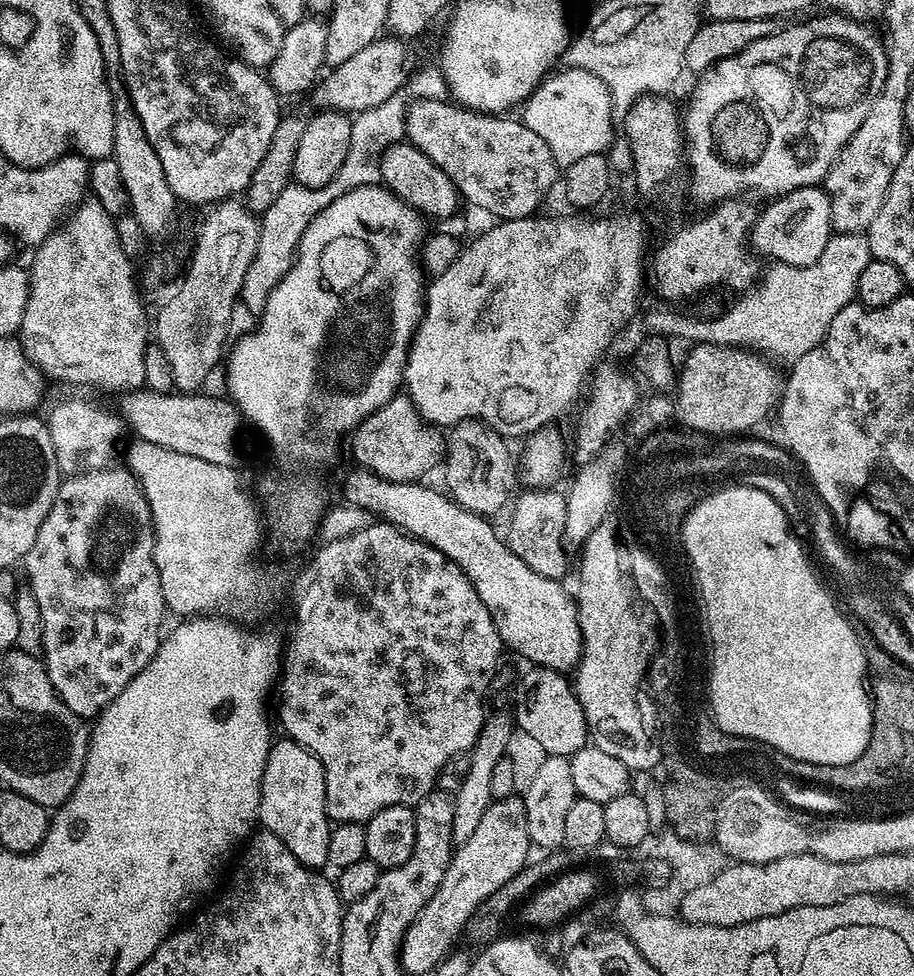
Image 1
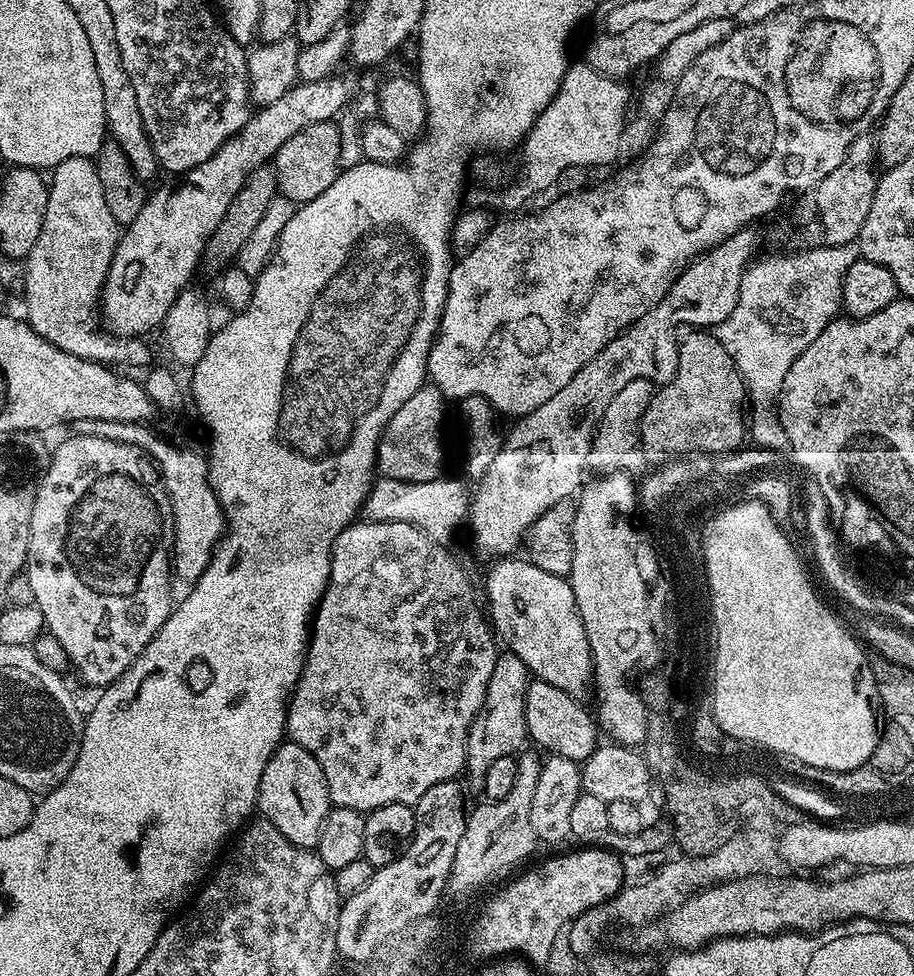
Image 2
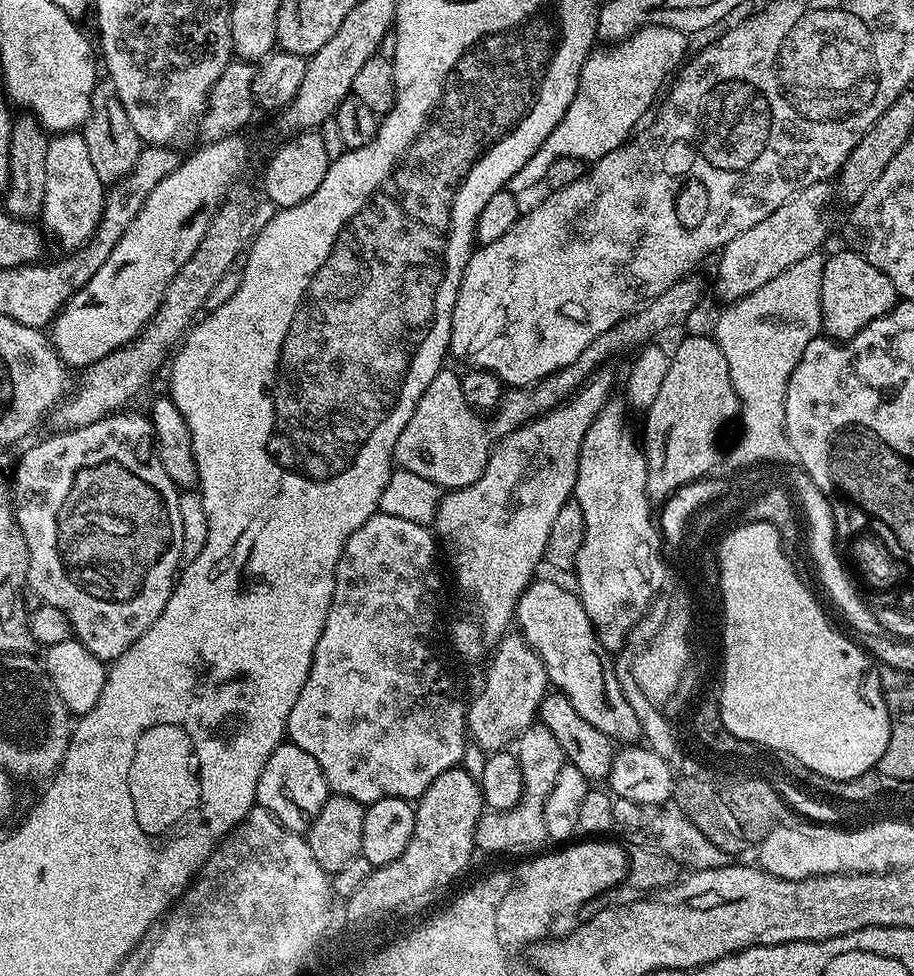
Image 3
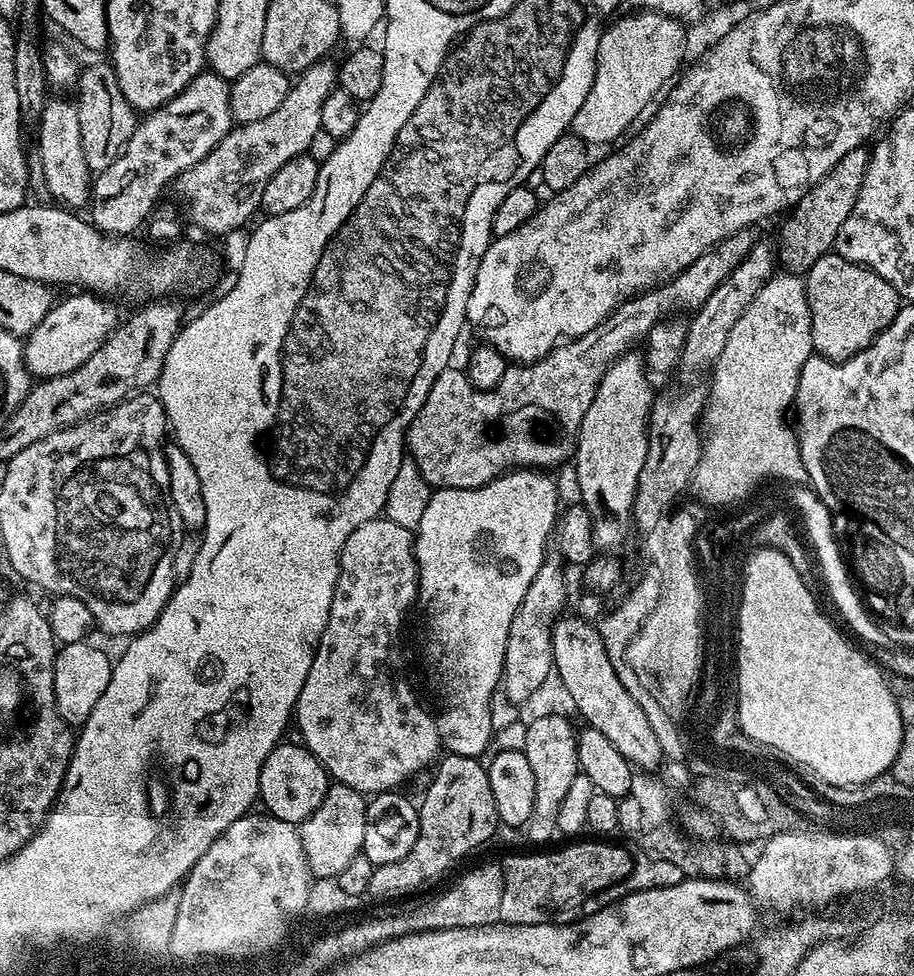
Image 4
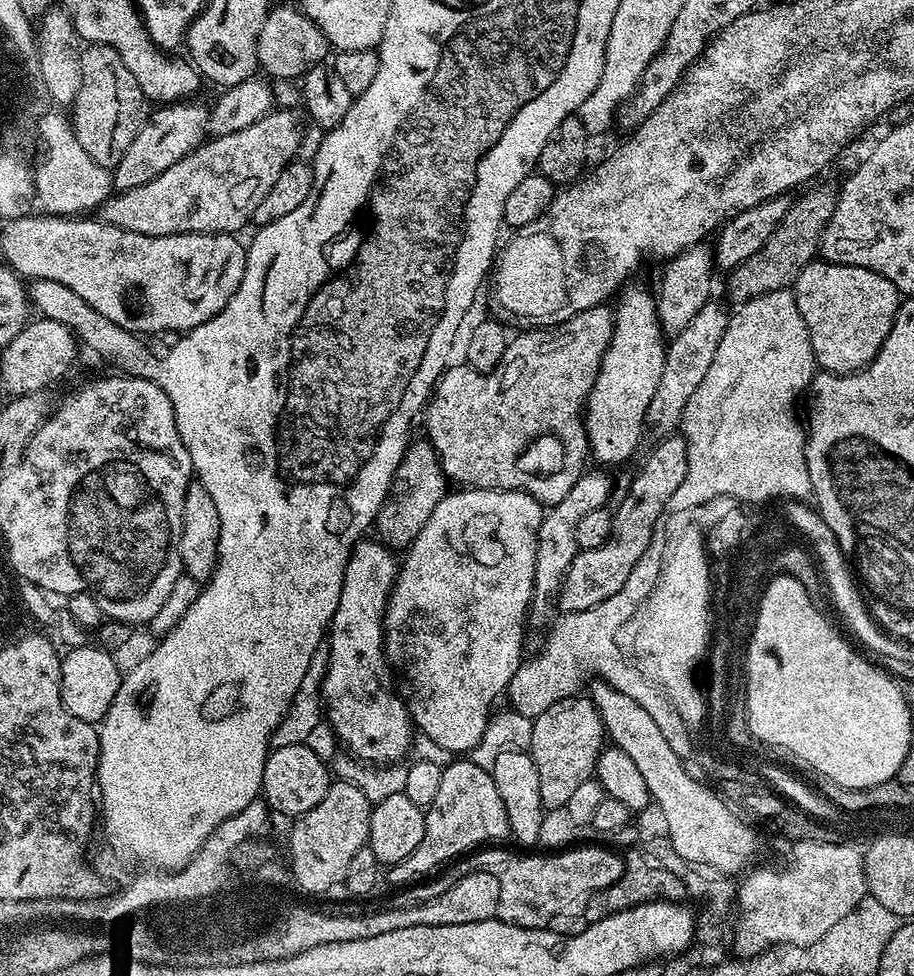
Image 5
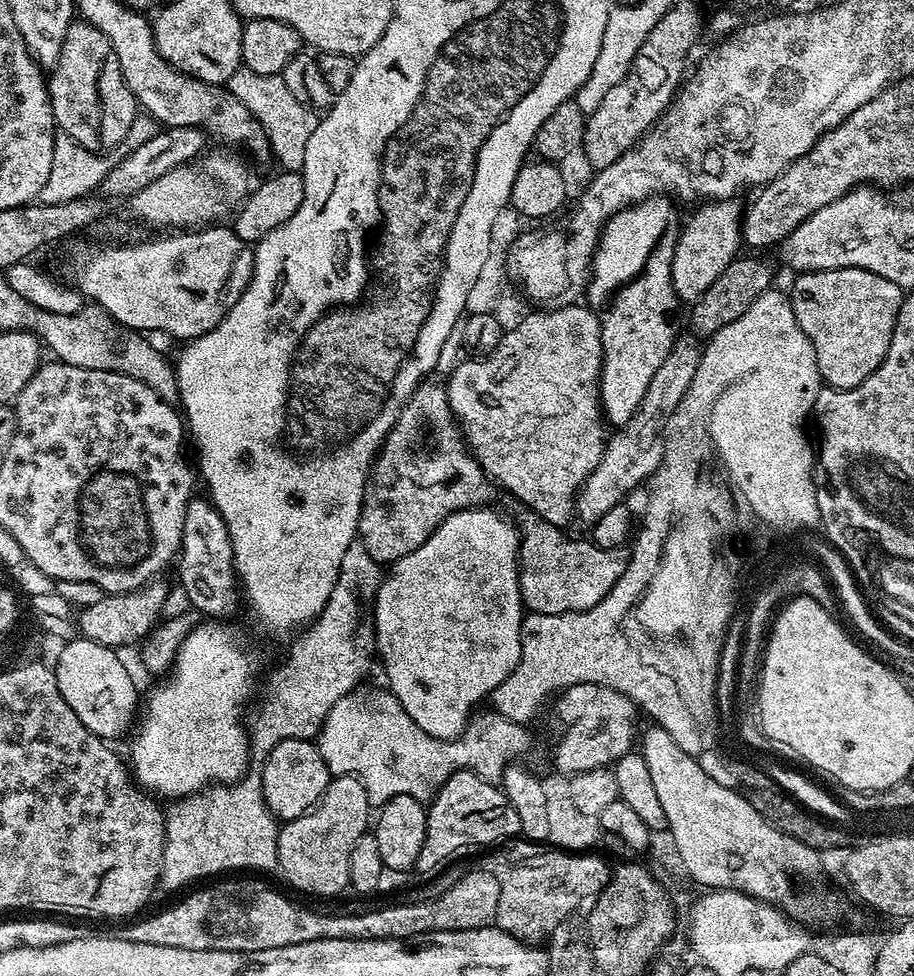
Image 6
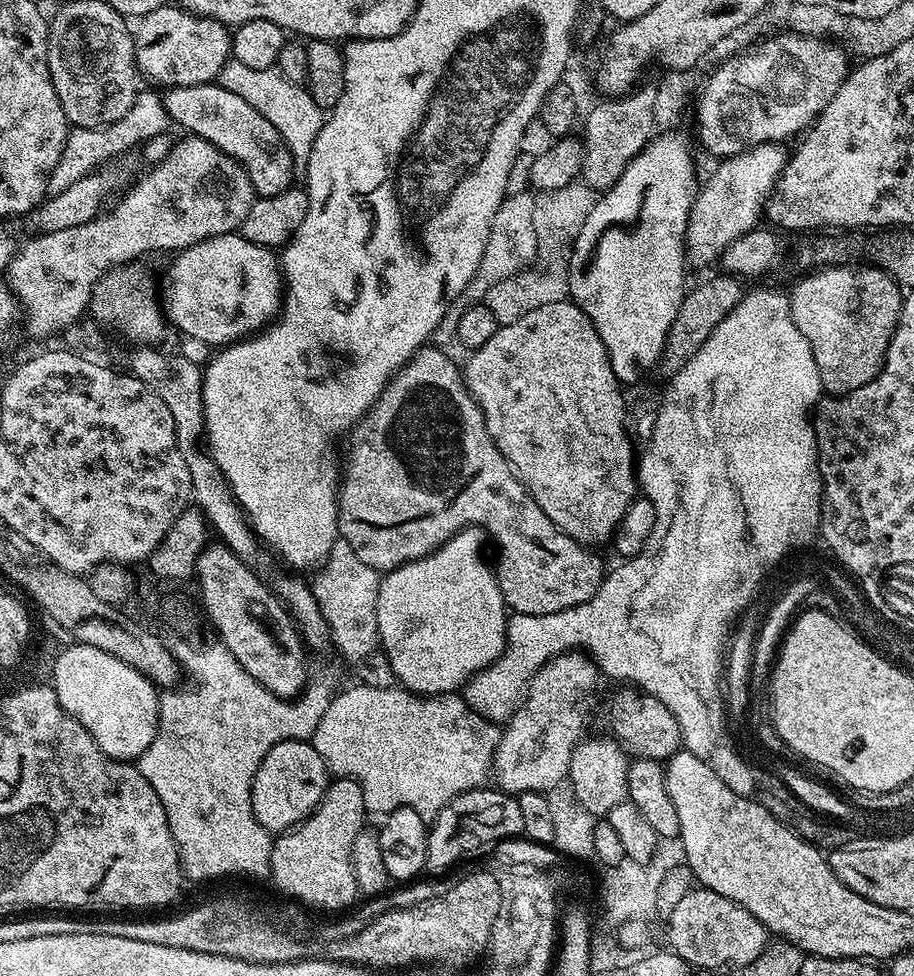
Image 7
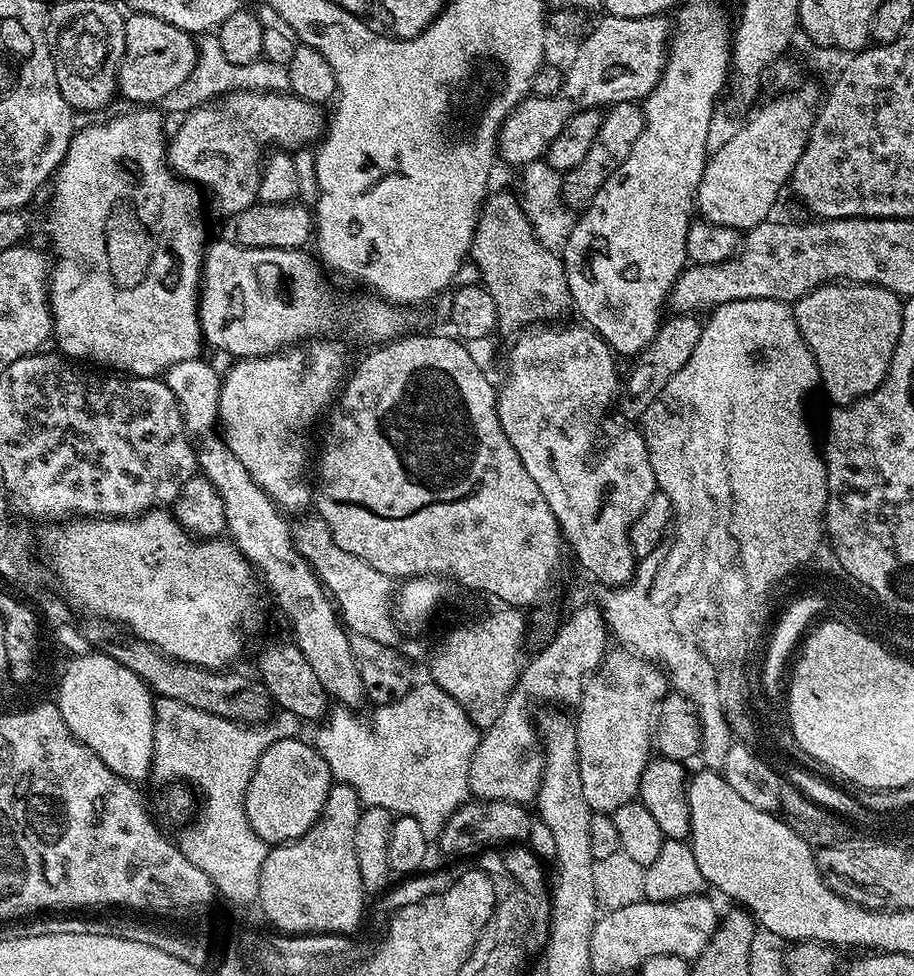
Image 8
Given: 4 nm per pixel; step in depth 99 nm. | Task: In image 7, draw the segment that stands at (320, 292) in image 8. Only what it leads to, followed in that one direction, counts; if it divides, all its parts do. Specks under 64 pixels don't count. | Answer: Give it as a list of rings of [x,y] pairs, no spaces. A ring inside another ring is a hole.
[[[237,233],[222,234],[218,238],[206,238],[206,242],[198,242],[189,248],[183,248],[182,251],[175,253],[171,257],[172,265],[168,268],[168,273],[162,280],[162,307],[167,323],[172,324],[180,332],[185,332],[192,340],[197,340],[200,344],[216,344],[215,346],[227,346],[235,344],[237,340],[243,340],[265,328],[276,319],[282,303],[282,273],[278,263],[278,256],[271,248],[263,248],[254,242]]]

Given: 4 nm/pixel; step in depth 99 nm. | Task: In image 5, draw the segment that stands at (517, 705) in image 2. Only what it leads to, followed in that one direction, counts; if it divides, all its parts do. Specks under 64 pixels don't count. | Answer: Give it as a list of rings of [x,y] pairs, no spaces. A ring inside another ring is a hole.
[[[585,471],[584,475],[578,478],[578,482],[574,482],[574,486],[570,486],[570,494],[566,494],[566,498],[562,498],[562,502],[551,505],[545,511],[544,520],[540,523],[538,542],[536,543],[536,561],[534,562],[532,603],[530,605],[531,615],[533,617],[536,615],[540,620],[546,619],[545,621],[547,621],[553,615],[554,605],[557,603],[560,594],[560,587],[562,586],[562,582],[568,577],[570,562],[574,562],[576,555],[581,552],[581,548],[578,546],[578,538],[576,537],[578,534],[578,524],[582,522],[582,518],[586,518],[586,514],[590,514],[590,510],[598,510],[605,507],[609,503],[607,500],[612,496],[612,480],[604,473],[607,471],[596,471],[600,472]]]

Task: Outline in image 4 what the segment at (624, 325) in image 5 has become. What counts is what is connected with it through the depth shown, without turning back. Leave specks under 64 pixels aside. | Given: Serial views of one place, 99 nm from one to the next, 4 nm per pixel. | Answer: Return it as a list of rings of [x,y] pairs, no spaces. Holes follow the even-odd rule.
[[[629,350],[623,356],[618,357],[617,360],[612,361],[612,365],[606,370],[606,374],[598,386],[598,394],[594,394],[594,398],[590,402],[590,410],[586,410],[586,414],[580,423],[580,428],[576,431],[574,461],[576,460],[576,484],[580,487],[578,500],[579,503],[584,505],[584,509],[592,515],[592,529],[594,530],[596,547],[600,550],[616,550],[612,548],[618,547],[627,538],[628,531],[633,531],[634,528],[632,507],[634,506],[634,498],[638,490],[638,474],[642,474],[642,466],[646,462],[646,450],[648,449],[648,415],[652,412],[652,402],[654,399],[652,384],[648,379],[650,379],[650,373],[645,365],[643,355],[639,351]]]

